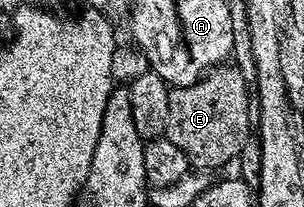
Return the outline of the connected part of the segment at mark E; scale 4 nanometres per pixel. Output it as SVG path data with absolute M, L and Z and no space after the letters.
M233 63L218 65L194 85L178 85L170 88L169 97L170 106L163 137L183 151L194 170L217 169L240 155L249 133L251 137L251 85L250 82L249 85L245 82L244 75L233 66Z

